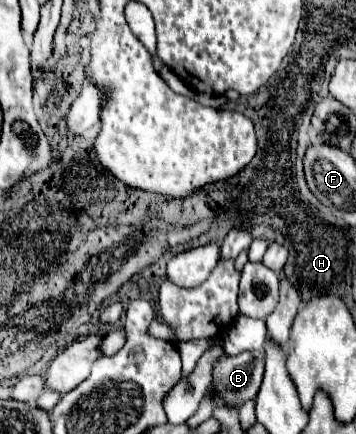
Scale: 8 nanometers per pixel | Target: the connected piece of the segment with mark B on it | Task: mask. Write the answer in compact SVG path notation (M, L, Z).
M243 351L237 357L221 355L213 365L213 387L221 403L239 407L247 399L255 399L263 379L263 353Z

